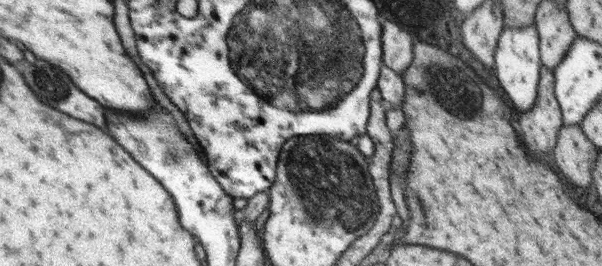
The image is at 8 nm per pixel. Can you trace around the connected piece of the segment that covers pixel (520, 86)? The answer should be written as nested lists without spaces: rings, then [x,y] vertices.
[[[534,25],[530,27],[505,27],[500,32],[500,40],[496,48],[495,78],[507,98],[511,100],[513,106],[519,112],[527,112],[533,106],[536,90],[539,82],[540,53],[539,53],[539,33]]]

